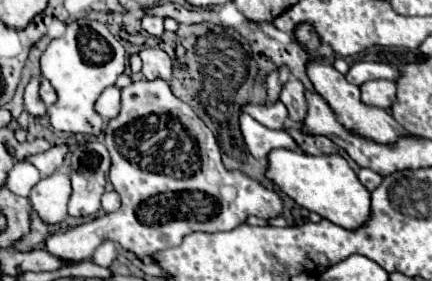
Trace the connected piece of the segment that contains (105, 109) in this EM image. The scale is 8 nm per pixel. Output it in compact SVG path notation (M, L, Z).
M116 85L102 91L102 95L96 101L96 111L104 119L112 119L120 113L120 89Z

